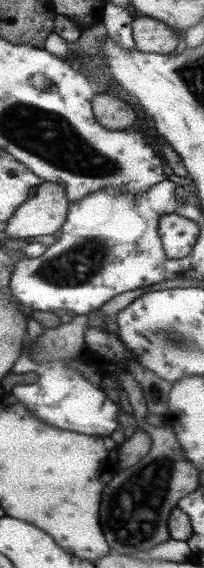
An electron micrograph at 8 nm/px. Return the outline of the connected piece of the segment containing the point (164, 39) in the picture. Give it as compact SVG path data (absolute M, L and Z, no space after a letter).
M151 17L132 18L134 48L139 52L171 53L177 43L176 35L176 30Z

